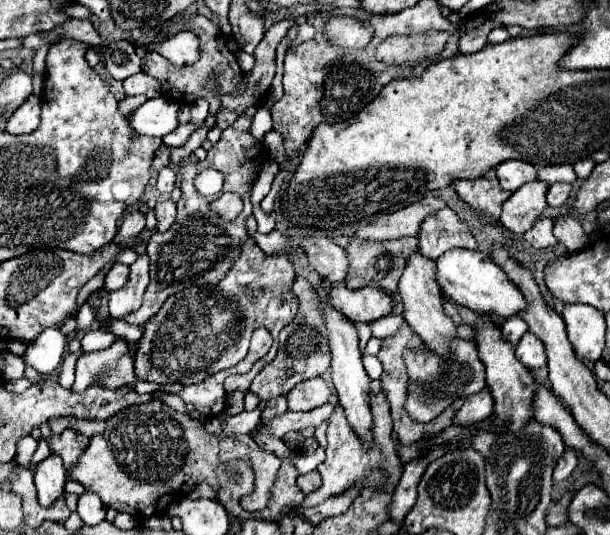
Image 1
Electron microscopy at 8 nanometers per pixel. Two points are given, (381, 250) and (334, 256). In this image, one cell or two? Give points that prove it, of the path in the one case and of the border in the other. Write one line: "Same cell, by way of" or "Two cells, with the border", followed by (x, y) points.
Two cells, with the border (343, 285), (346, 282), (346, 279), (348, 278), (348, 271), (350, 268), (350, 260), (346, 255), (345, 249)

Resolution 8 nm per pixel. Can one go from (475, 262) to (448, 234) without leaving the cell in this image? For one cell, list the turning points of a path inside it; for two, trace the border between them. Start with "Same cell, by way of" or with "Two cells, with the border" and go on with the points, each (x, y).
Two cells, with the border (436, 262), (444, 253), (447, 253), (452, 249), (462, 248), (477, 250)

